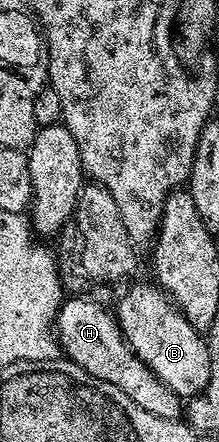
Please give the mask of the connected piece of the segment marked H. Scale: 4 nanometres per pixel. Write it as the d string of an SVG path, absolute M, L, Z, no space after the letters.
M70 297L60 306L59 313L56 314L55 333L60 340L61 352L72 362L78 364L86 373L122 389L138 409L146 409L146 413L154 413L154 417L163 419L180 419L182 415L182 397L156 376L156 374L145 365L139 357L132 351L132 346L128 344L128 339L124 335L124 330L120 328L120 320L116 318L111 310L108 311L100 303L95 303L92 297Z

